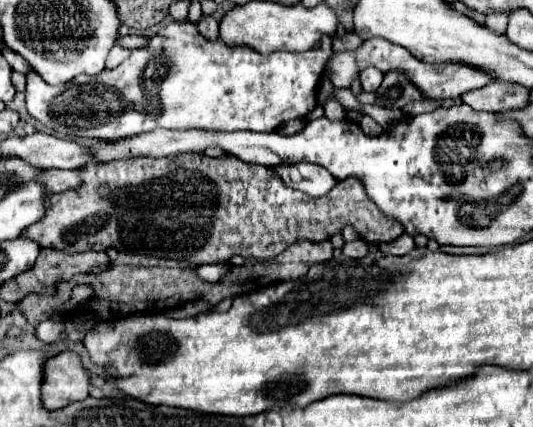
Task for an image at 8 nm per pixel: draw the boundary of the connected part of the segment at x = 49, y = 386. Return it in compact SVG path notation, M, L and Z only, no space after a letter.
M61 352L45 364L45 382L41 388L43 406L47 410L65 408L89 396L91 376L85 370L81 356L75 352Z

